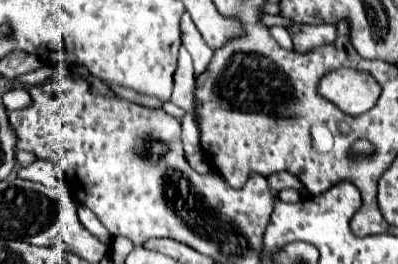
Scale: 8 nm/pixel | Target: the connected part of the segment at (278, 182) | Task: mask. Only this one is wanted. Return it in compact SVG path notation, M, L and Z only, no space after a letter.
M278 172L278 174L268 176L268 184L270 184L270 188L272 188L274 192L280 192L280 190L284 190L284 188L296 188L298 192L302 190L300 180L296 180L296 178L290 176L288 172Z

